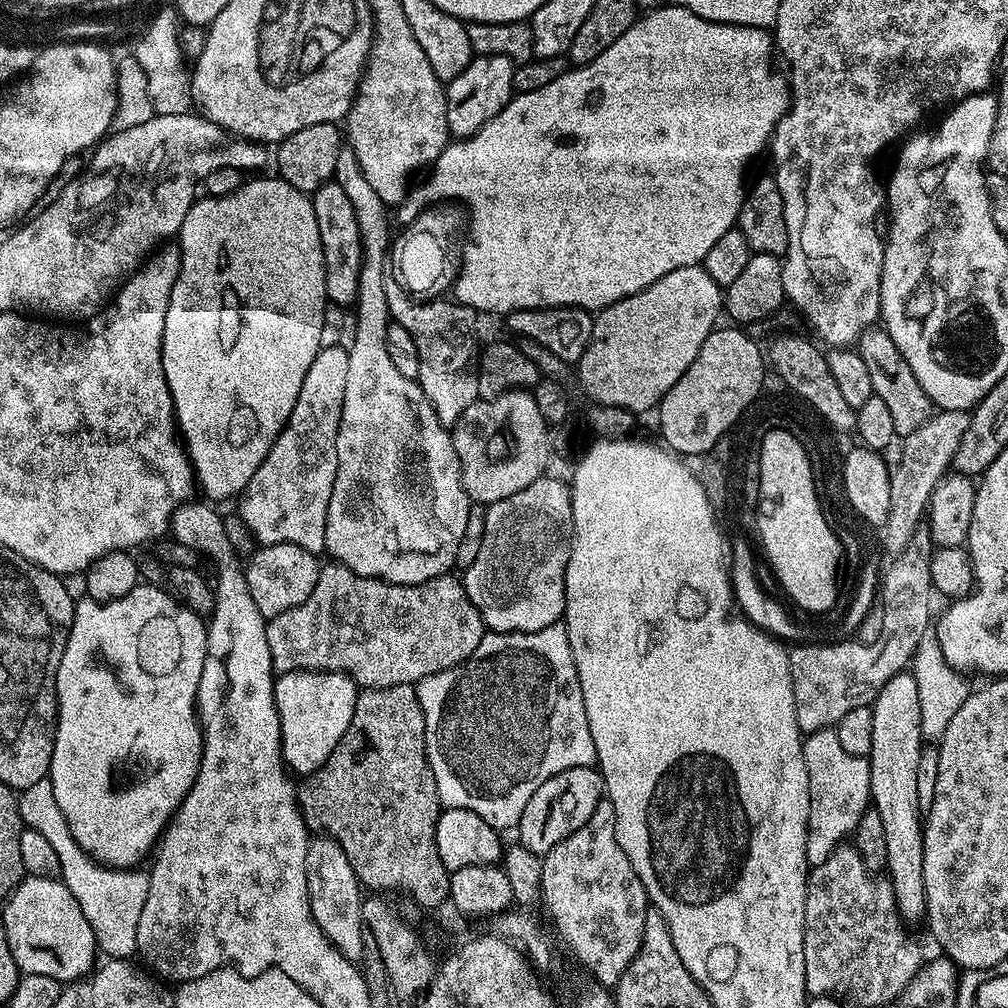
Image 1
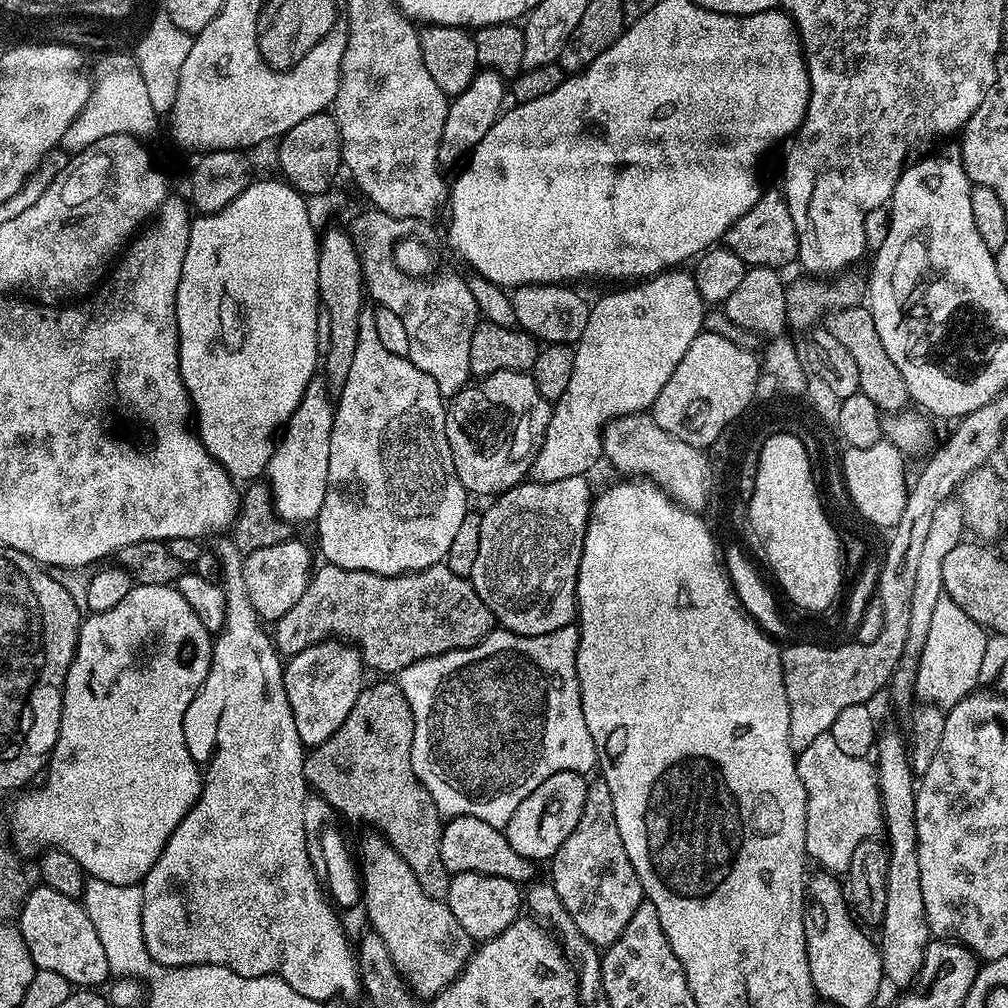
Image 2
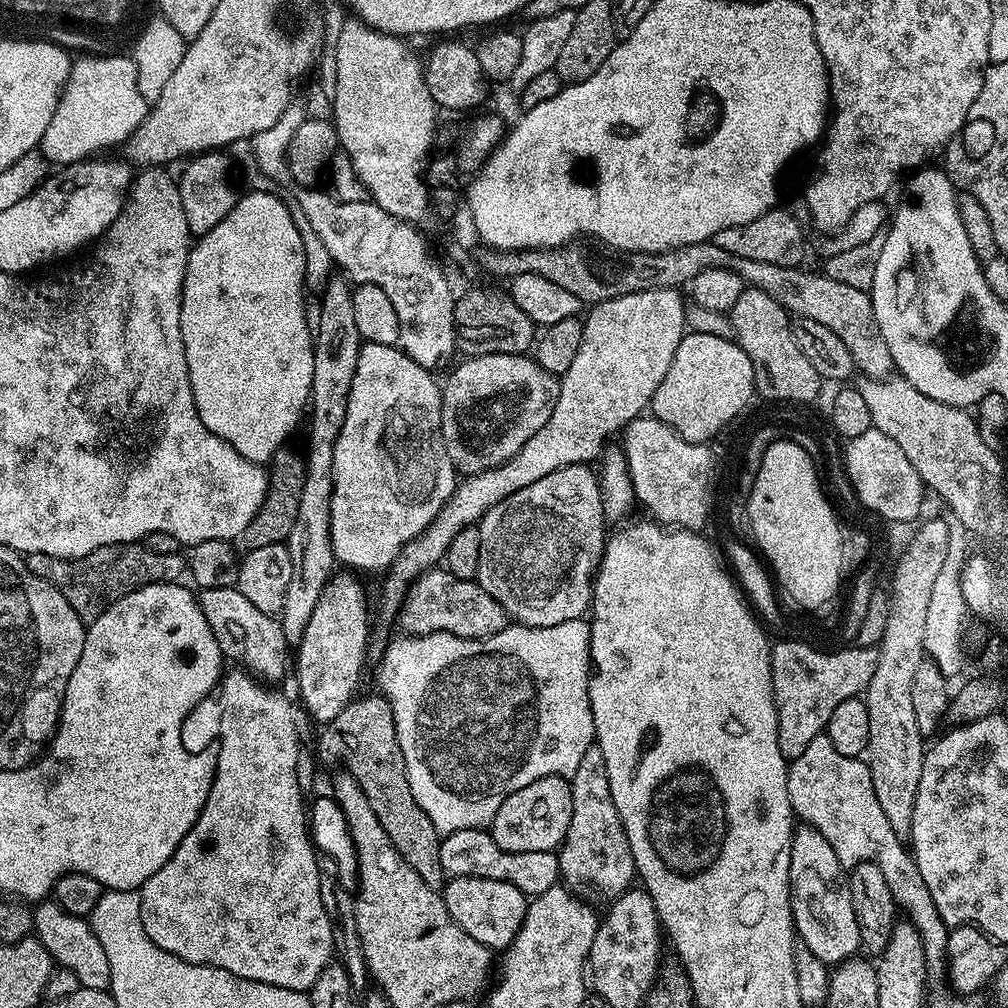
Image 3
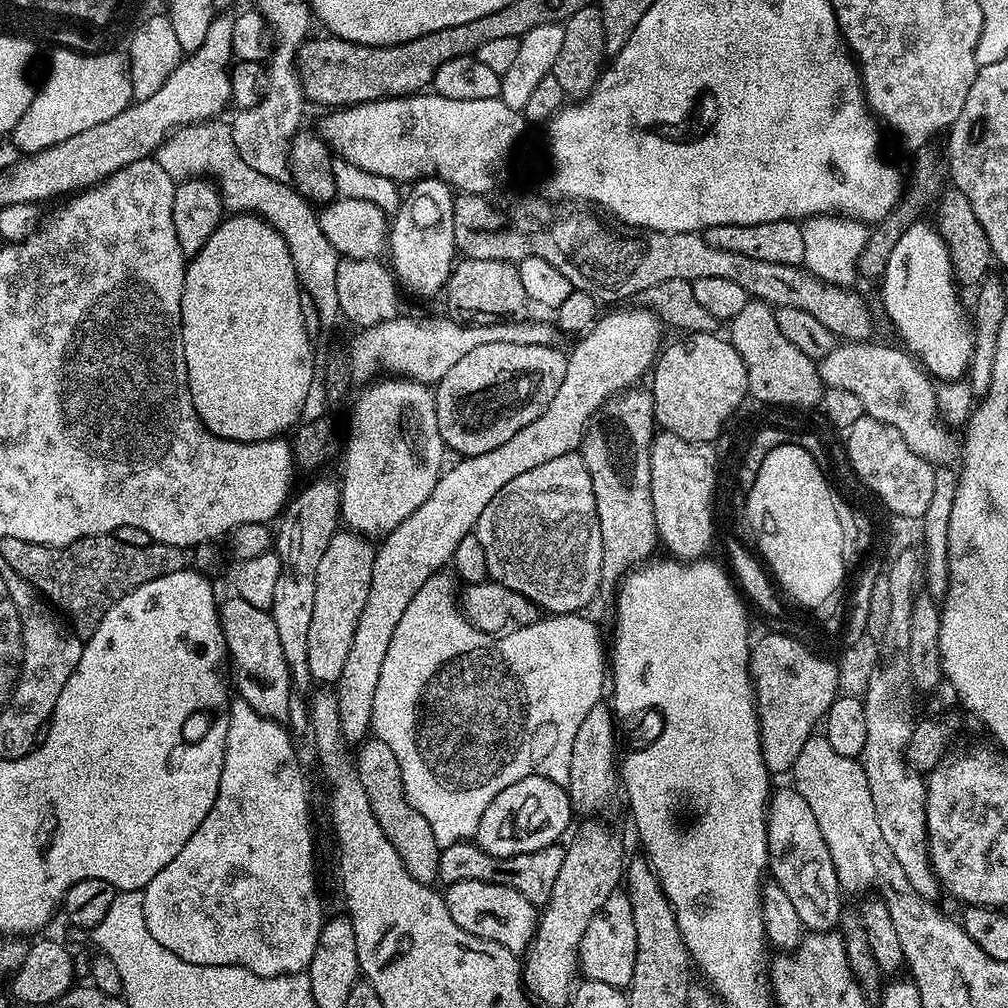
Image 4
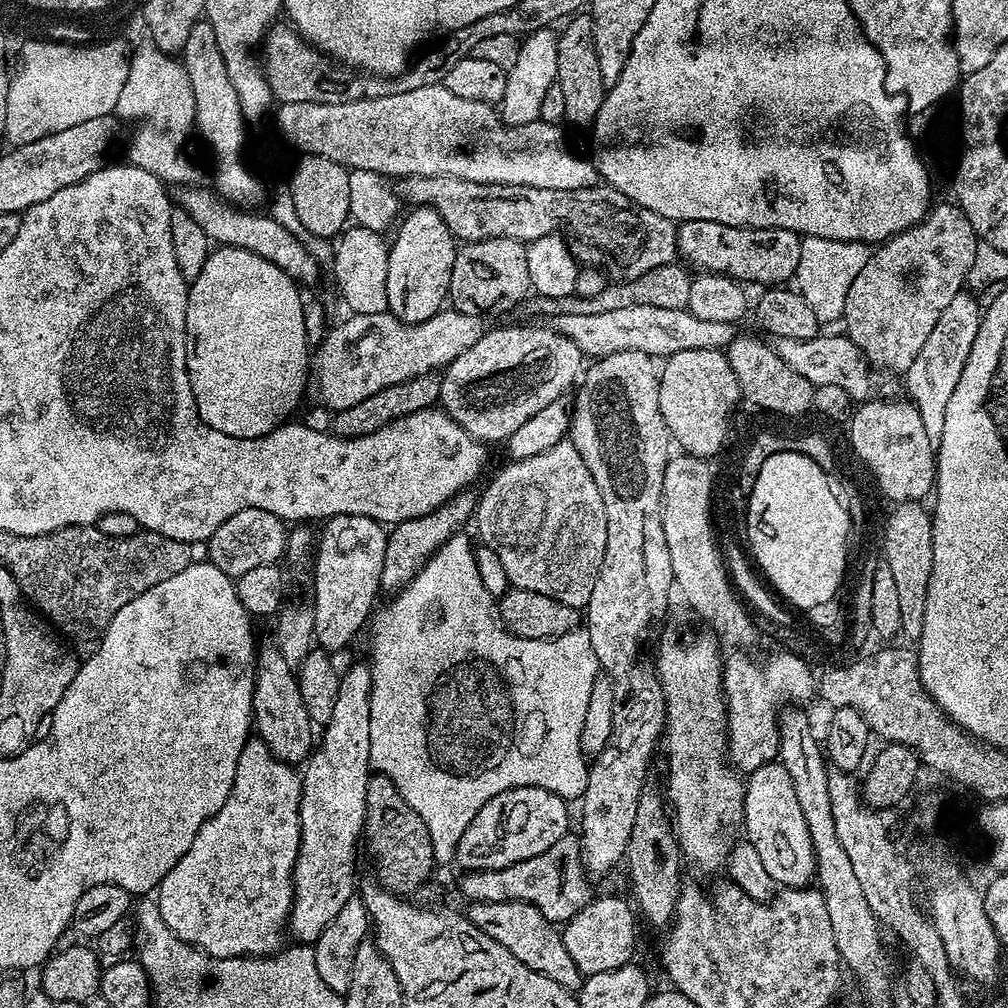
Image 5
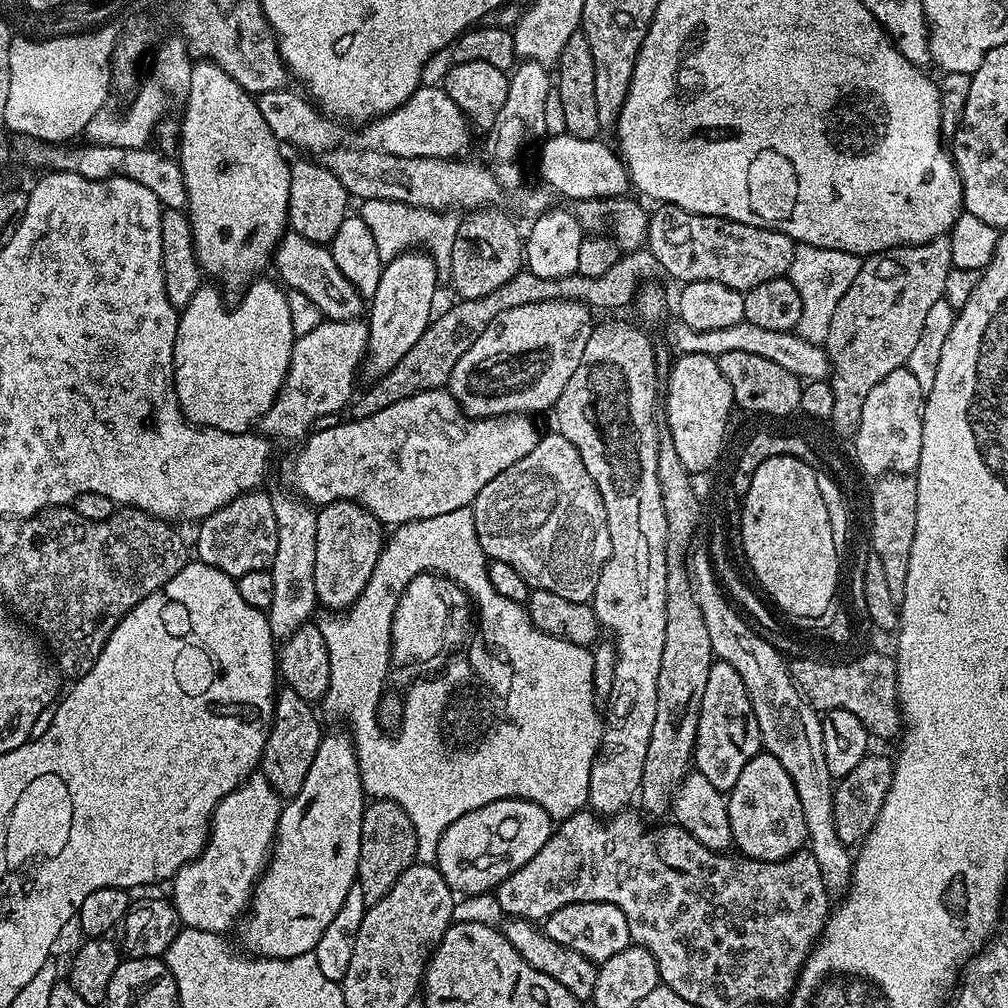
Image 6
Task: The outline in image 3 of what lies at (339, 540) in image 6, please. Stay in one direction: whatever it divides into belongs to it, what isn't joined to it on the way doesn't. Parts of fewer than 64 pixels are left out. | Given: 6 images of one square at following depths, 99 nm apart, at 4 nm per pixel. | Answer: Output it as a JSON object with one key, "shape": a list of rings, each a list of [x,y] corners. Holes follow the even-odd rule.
{"shape":[[[348,570],[340,571],[322,590],[318,606],[314,606],[314,614],[310,614],[306,634],[302,634],[294,652],[294,676],[296,672],[300,700],[319,722],[338,718],[357,695],[356,687],[364,672],[364,655],[368,652],[368,600],[360,585],[361,577]]]}

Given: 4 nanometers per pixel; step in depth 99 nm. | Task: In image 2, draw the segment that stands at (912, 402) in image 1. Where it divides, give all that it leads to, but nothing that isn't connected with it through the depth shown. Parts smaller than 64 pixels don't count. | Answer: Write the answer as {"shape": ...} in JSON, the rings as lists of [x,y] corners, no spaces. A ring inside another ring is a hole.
{"shape":[[[859,306],[830,313],[826,317],[826,327],[854,357],[854,363],[858,365],[860,392],[866,394],[866,398],[870,398],[870,402],[874,402],[874,406],[878,406],[881,413],[905,411],[910,404],[906,381],[898,371],[898,366],[894,366],[890,354],[886,354],[886,349],[882,346],[882,338],[878,338],[878,330],[874,330],[874,318],[870,309],[867,306]]]}

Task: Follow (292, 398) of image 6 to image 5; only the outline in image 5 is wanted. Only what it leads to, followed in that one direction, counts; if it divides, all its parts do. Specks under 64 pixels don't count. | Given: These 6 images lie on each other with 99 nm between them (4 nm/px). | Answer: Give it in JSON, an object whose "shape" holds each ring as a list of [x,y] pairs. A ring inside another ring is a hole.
{"shape":[[[455,310],[435,312],[417,324],[403,324],[387,311],[345,317],[341,324],[325,331],[310,360],[310,384],[316,387],[317,398],[332,412],[355,406],[362,398],[395,383],[447,368],[486,331],[483,315]]]}

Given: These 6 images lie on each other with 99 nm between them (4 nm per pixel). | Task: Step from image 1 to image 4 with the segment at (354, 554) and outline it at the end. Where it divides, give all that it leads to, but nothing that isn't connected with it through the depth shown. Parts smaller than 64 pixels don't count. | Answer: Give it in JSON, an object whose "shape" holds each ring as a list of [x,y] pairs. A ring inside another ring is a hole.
{"shape":[[[384,378],[381,384],[375,384],[368,386],[373,386],[373,388],[366,389],[356,400],[356,409],[352,412],[352,437],[349,438],[348,445],[344,448],[344,481],[340,480],[338,485],[340,487],[340,514],[343,523],[348,523],[345,525],[351,531],[358,532],[362,536],[383,538],[388,535],[390,530],[394,530],[394,526],[398,526],[398,522],[406,522],[406,518],[410,518],[410,514],[414,514],[414,510],[418,510],[418,506],[422,506],[422,502],[426,502],[426,498],[430,498],[434,486],[440,480],[441,472],[445,471],[446,468],[446,463],[444,464],[446,449],[438,426],[436,398],[429,385],[403,378]]]}

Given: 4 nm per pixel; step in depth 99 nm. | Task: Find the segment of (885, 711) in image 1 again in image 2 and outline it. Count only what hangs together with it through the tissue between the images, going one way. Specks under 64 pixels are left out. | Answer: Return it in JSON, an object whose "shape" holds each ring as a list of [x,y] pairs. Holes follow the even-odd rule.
{"shape":[[[896,732],[879,733],[874,749],[874,763],[884,811],[882,836],[886,841],[889,860],[886,866],[886,908],[878,925],[878,947],[885,981],[889,985],[908,986],[920,973],[922,958],[930,939],[926,905],[922,903],[922,874],[918,874],[918,826],[914,822],[918,780],[912,771],[909,745],[905,737],[903,740]]]}

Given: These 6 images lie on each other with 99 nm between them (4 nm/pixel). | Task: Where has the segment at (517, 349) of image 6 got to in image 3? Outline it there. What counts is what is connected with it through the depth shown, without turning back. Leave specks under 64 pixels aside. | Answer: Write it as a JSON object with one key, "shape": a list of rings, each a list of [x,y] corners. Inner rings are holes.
{"shape":[[[482,354],[481,356],[469,355],[469,360],[464,360],[448,376],[448,381],[442,384],[442,438],[446,450],[450,454],[452,464],[457,473],[464,476],[473,476],[491,468],[502,466],[554,414],[554,406],[558,402],[560,382],[557,376],[542,370],[542,366],[531,355],[515,356],[514,354]]]}

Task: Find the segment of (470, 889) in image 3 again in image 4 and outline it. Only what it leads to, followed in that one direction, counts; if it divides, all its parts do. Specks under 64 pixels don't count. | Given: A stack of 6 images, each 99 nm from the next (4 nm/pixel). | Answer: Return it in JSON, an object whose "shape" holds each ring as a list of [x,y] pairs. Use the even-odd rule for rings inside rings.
{"shape":[[[477,880],[454,882],[447,885],[442,892],[446,902],[446,910],[450,910],[450,918],[462,926],[470,934],[478,938],[486,938],[490,942],[498,942],[506,946],[506,950],[517,954],[527,953],[536,939],[538,908],[518,890],[510,890],[510,886],[486,884]]]}

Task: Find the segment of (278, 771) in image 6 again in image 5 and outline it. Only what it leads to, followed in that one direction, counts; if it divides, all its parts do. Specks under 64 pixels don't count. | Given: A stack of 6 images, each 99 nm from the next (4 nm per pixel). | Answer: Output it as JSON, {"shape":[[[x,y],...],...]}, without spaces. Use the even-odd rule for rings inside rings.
{"shape":[[[274,646],[261,647],[256,653],[256,677],[252,690],[252,718],[255,735],[282,762],[300,766],[307,761],[314,747],[314,725],[308,719],[294,669]]]}

